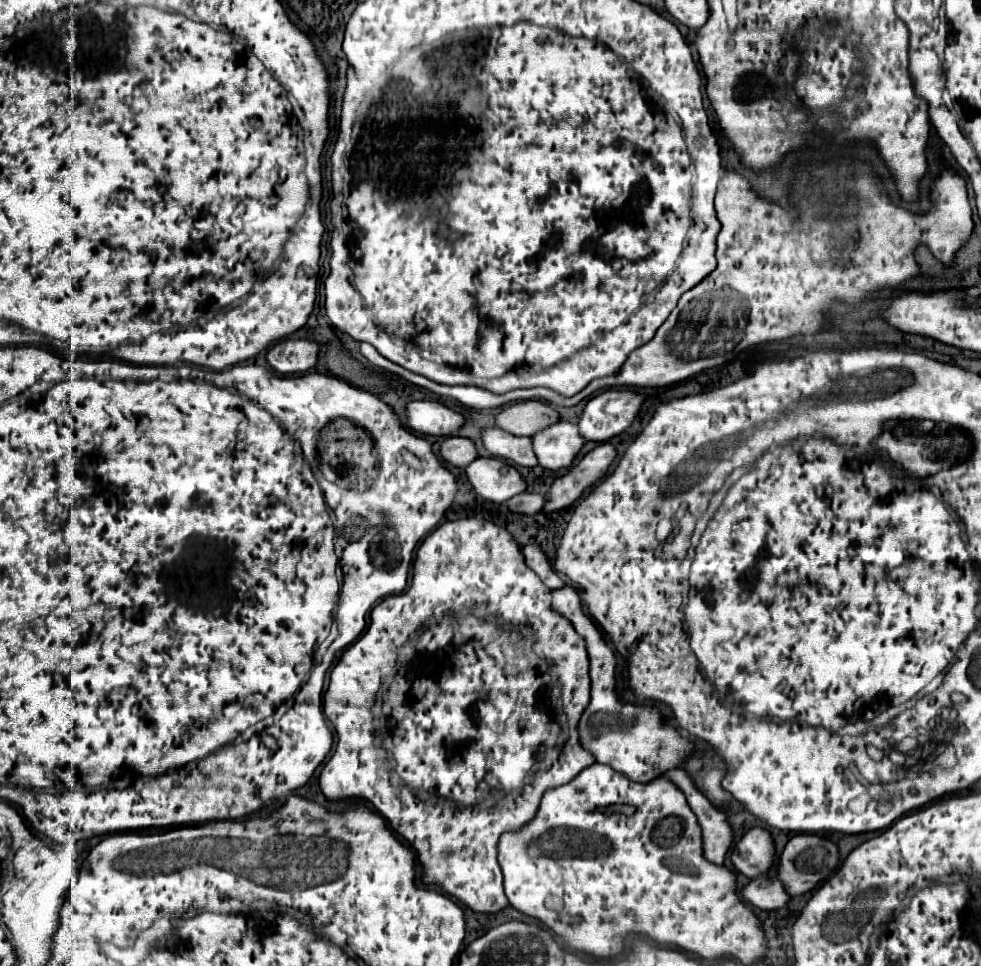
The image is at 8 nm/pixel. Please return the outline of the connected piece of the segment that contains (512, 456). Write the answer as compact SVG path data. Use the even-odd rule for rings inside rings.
M496 426L482 430L482 444L484 448L496 456L506 460L508 464L516 466L536 466L536 458L530 446L530 438L518 438L512 436Z

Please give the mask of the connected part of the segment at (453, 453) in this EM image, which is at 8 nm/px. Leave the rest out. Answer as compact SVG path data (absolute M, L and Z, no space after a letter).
M450 436L446 438L442 444L440 444L440 456L452 464L452 466L458 466L458 468L464 468L468 466L478 454L476 454L476 448L472 444L472 440L468 438L458 438L458 436Z

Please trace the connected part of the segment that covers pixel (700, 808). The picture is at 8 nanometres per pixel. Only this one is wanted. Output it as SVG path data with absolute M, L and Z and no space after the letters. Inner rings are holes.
M674 768L674 770L664 772L662 776L668 778L672 784L676 784L684 792L688 806L694 810L694 814L698 818L698 824L702 828L704 858L708 862L714 862L714 864L722 866L724 858L726 858L726 852L732 844L732 828L726 822L726 814L716 810L710 804L710 800L694 788L690 776L684 770Z

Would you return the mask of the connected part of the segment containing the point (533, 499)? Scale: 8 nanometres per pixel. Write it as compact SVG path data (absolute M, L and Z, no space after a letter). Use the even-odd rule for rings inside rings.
M522 492L522 494L514 496L514 498L510 498L506 502L506 508L510 512L516 512L516 514L536 514L536 512L540 512L542 504L544 504L544 496Z

